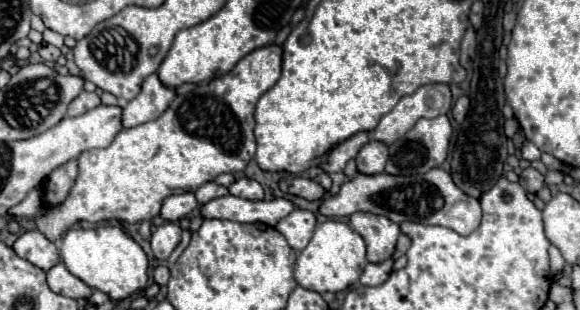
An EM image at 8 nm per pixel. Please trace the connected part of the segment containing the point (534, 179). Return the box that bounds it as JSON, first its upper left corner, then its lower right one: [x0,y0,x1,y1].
[520,167,544,195]

